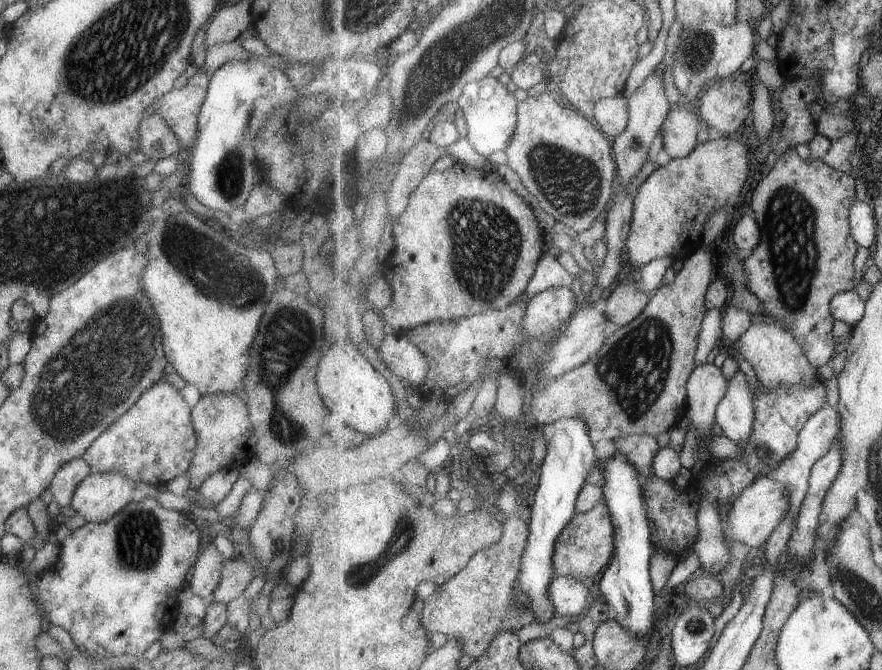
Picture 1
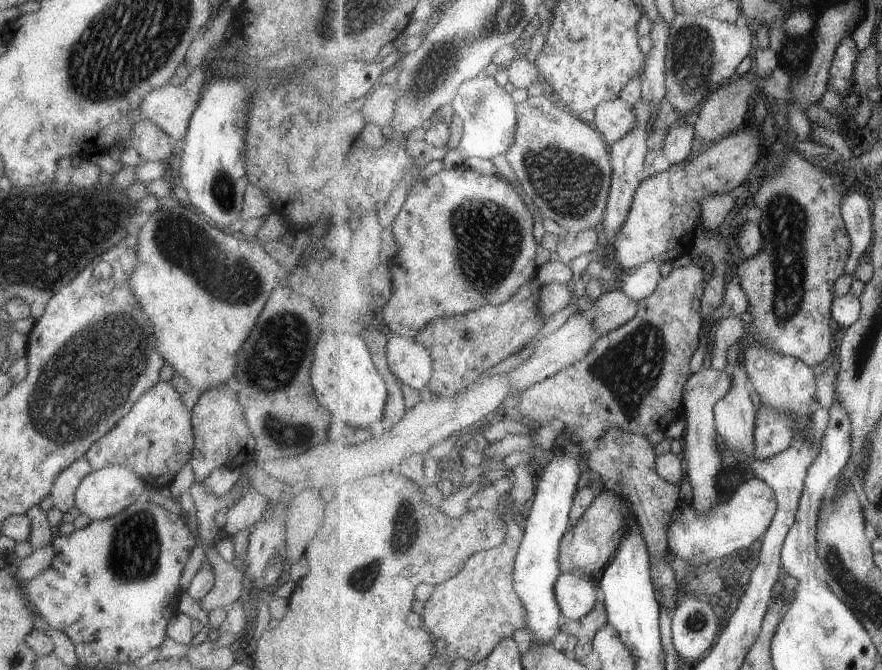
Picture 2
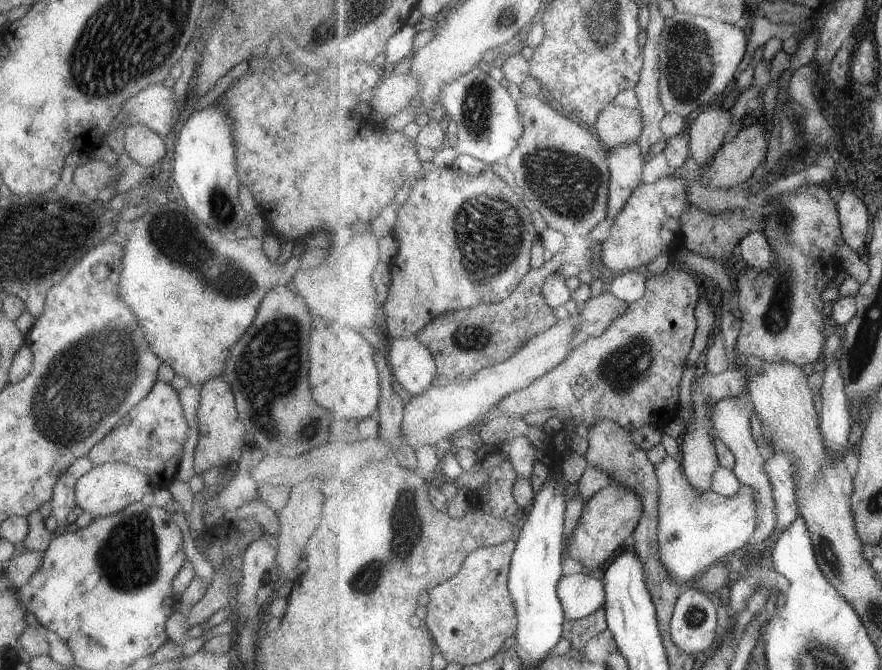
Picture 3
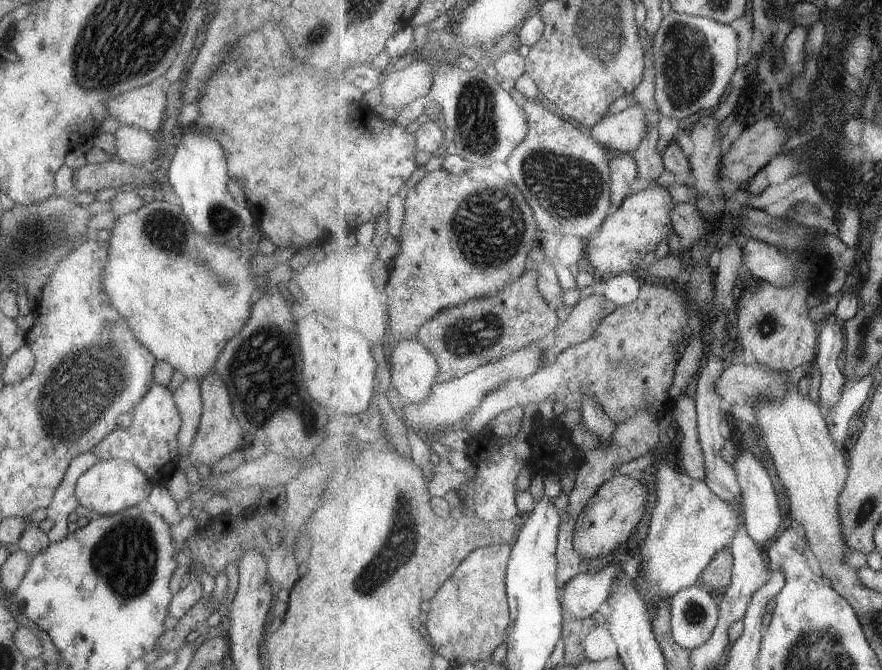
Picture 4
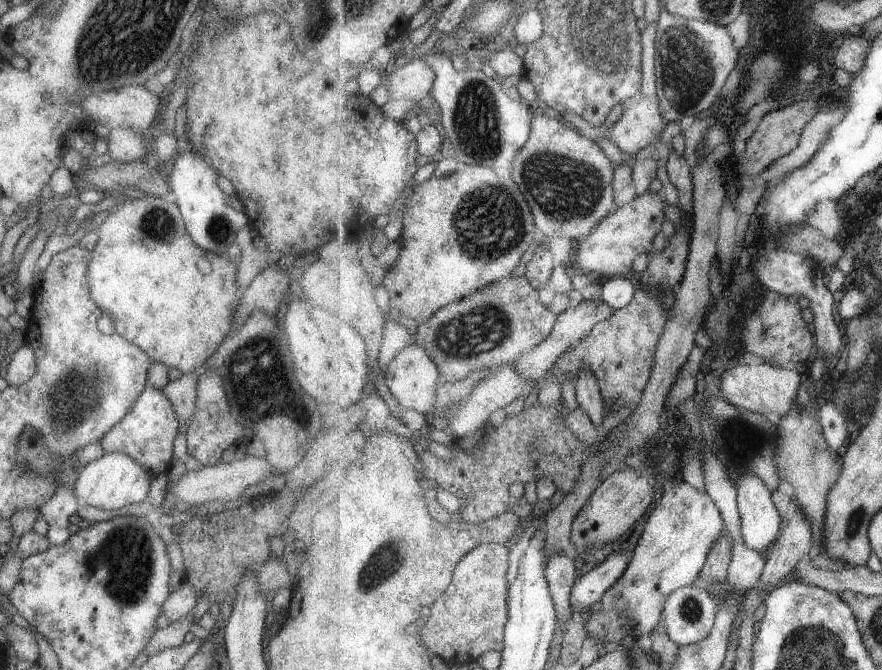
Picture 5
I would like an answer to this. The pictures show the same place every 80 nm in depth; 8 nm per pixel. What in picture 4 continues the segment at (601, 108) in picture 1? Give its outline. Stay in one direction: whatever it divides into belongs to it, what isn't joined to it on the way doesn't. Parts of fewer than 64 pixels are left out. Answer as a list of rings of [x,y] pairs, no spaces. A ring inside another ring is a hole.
[[[636,103],[618,114],[607,114],[599,124],[587,131],[598,144],[615,153],[634,154],[649,132],[645,112],[643,104]]]

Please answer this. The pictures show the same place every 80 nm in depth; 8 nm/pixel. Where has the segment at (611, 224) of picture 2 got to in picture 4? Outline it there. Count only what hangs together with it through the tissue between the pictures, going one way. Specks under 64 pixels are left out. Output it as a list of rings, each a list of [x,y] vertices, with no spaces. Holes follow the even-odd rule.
[[[614,153],[611,159],[613,206],[622,206],[631,192],[631,184],[639,177],[637,162],[631,153]]]

